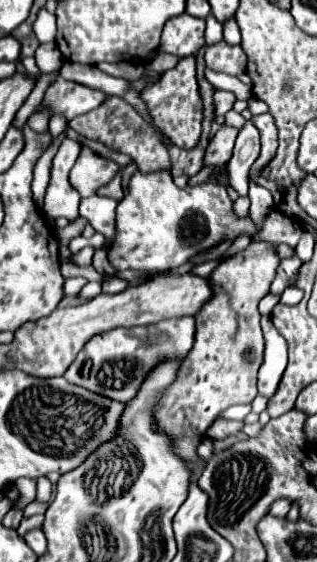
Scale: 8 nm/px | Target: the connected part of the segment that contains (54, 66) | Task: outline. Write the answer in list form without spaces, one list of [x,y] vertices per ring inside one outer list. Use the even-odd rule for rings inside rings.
[[[54,42],[50,44],[40,44],[38,50],[36,50],[36,64],[38,68],[42,70],[42,74],[48,74],[48,72],[54,72],[54,70],[60,70],[64,58],[58,50],[58,46]]]

